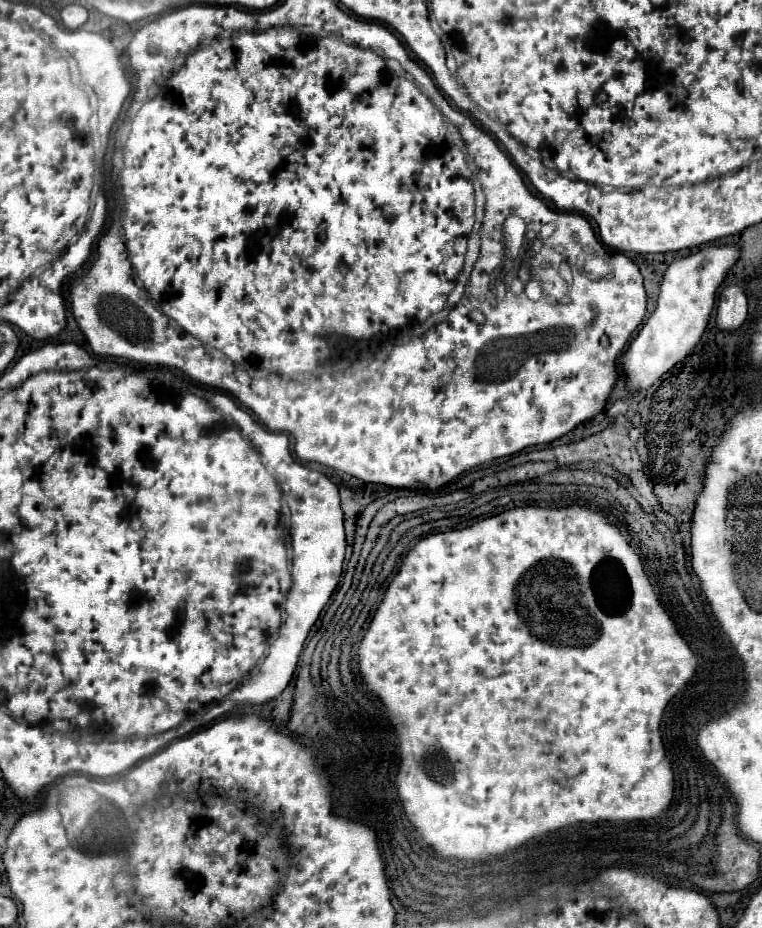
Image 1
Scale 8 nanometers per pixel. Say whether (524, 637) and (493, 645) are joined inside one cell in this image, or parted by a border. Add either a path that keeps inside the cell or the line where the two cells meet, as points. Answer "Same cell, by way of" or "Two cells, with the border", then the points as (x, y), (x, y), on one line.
Same cell, by way of (513, 647)

